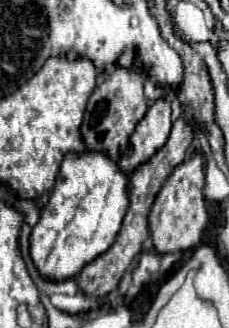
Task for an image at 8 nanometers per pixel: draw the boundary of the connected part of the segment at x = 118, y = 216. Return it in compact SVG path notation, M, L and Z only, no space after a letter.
M69 152L55 188L31 232L31 258L41 276L65 280L77 276L87 262L103 254L115 240L129 208L129 174L105 152Z

